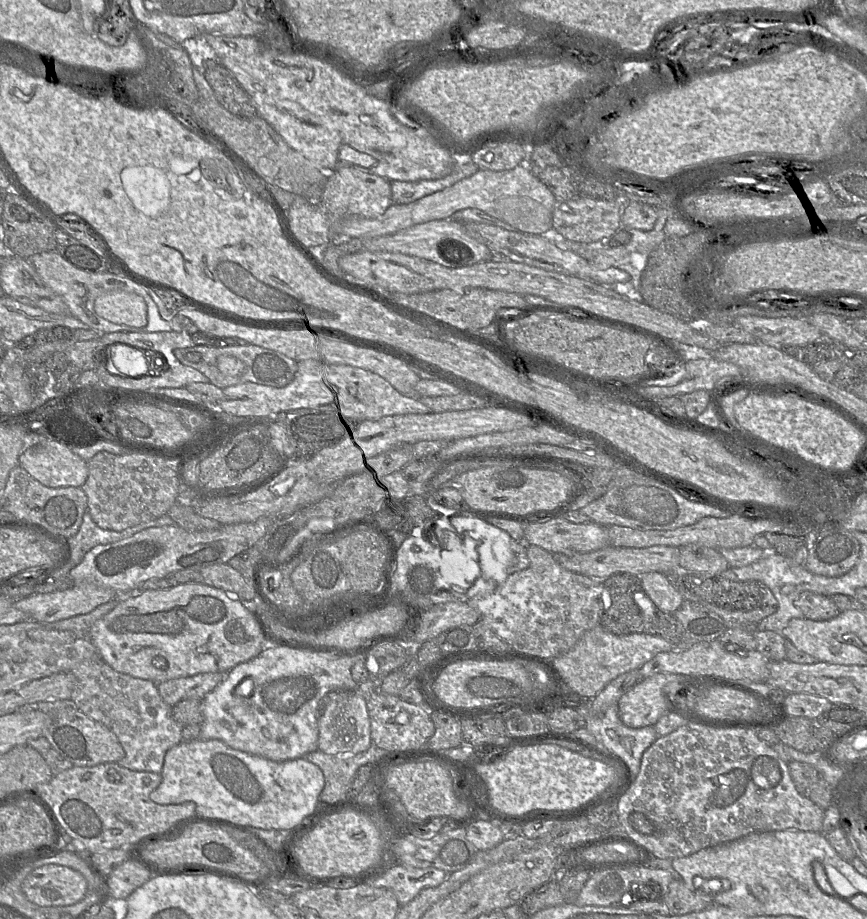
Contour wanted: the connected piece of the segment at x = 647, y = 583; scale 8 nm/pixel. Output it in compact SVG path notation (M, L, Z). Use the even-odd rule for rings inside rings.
M650 572L642 575L640 588L654 603L657 610L663 613L674 614L684 602L682 595L663 573Z

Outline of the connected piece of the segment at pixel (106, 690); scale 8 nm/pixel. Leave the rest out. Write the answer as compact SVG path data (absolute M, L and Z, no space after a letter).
M99 656L86 659L70 671L76 677L76 688L70 700L85 715L98 721L118 737L125 756L119 765L134 771L161 773L166 752L182 742L182 728L151 680L119 672Z

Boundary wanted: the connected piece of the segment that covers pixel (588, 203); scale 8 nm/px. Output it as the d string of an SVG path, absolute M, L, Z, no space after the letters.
M590 197L557 201L553 212L553 229L564 239L574 242L590 243L608 238L621 225L624 202L607 201Z

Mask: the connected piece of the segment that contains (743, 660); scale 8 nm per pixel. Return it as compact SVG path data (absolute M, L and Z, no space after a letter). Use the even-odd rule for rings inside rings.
M719 640L699 642L690 647L675 647L670 652L661 652L640 668L641 679L656 673L672 673L686 676L699 674L718 675L745 683L767 682L769 680L769 660L756 650L747 652L729 652Z

